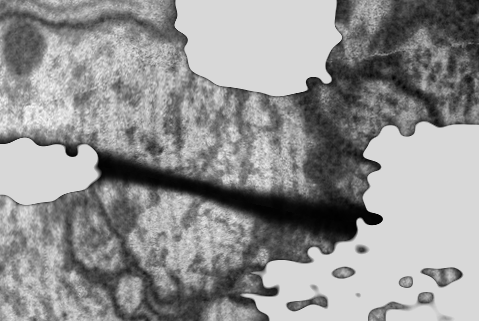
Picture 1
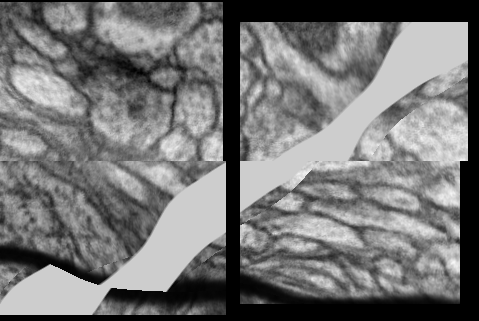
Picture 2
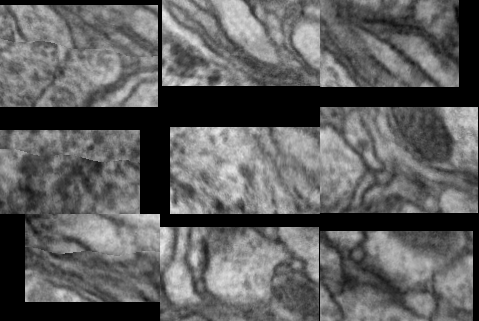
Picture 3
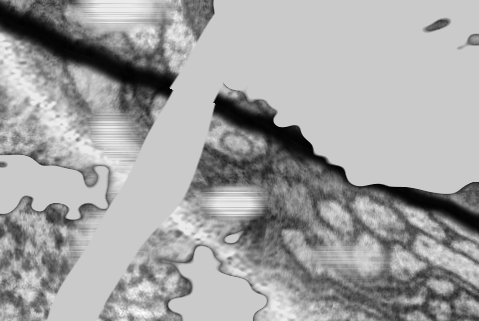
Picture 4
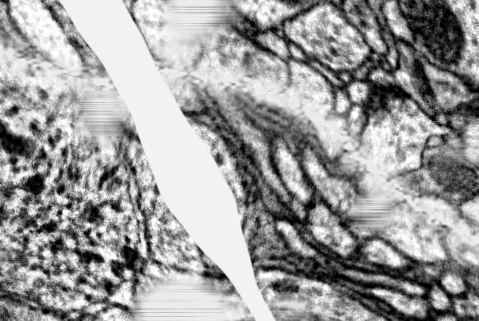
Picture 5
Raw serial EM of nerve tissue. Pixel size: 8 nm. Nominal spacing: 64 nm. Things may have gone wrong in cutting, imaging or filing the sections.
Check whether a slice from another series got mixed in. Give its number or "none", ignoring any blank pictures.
1

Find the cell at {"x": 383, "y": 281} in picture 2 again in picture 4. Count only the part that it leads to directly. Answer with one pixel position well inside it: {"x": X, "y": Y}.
{"x": 463, "y": 305}

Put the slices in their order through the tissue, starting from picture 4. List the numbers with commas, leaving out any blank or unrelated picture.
4, 5, 3, 2

